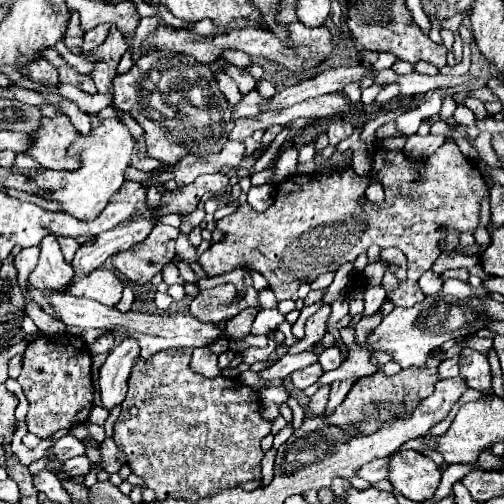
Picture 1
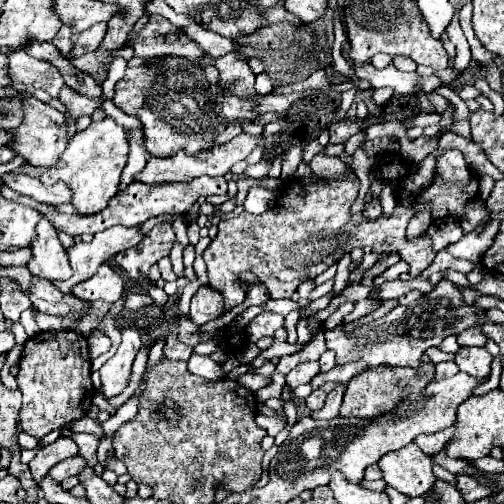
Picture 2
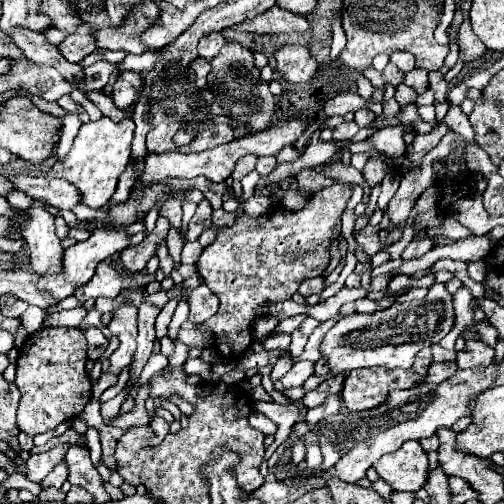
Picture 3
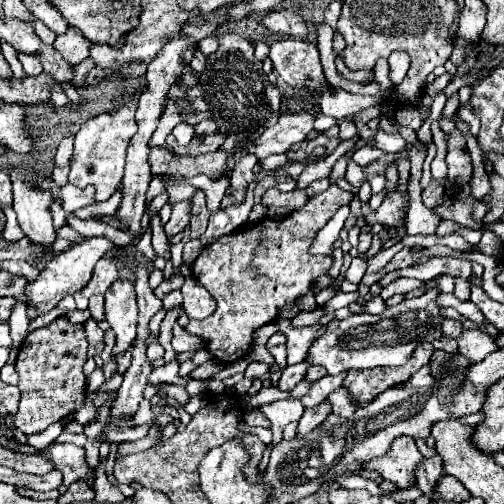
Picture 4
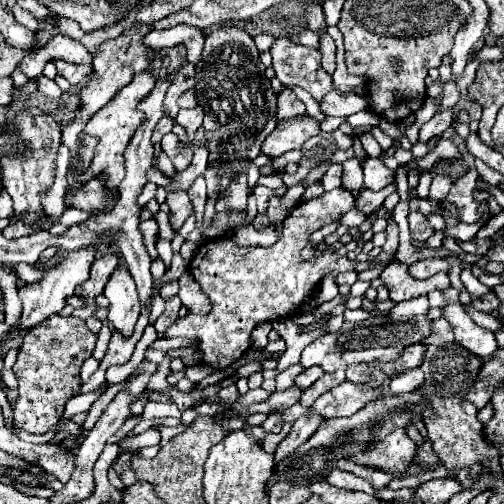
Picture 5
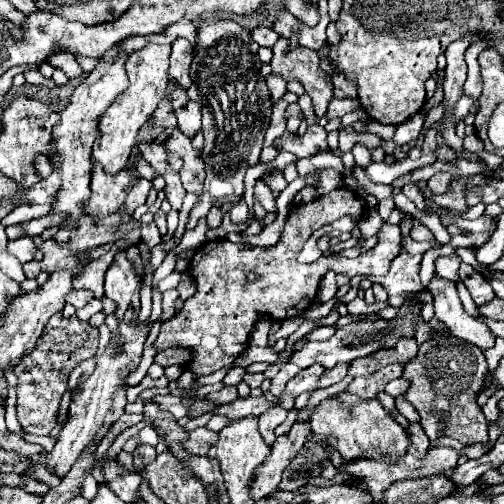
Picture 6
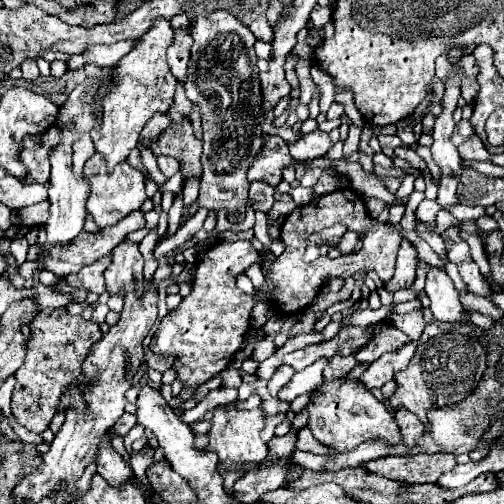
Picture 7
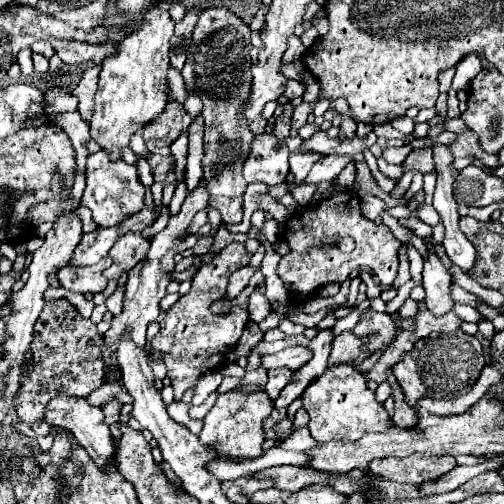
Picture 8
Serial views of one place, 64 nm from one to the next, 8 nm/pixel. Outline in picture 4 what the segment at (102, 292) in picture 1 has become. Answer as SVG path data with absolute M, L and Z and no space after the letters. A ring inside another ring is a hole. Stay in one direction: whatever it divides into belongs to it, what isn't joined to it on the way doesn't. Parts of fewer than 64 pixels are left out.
M100 258L100 260L96 262L96 268L94 268L94 272L92 272L90 282L88 282L82 290L78 290L78 292L74 294L78 308L84 310L84 308L88 306L90 296L94 296L94 294L104 294L114 280L118 280L116 262L114 262L112 258Z

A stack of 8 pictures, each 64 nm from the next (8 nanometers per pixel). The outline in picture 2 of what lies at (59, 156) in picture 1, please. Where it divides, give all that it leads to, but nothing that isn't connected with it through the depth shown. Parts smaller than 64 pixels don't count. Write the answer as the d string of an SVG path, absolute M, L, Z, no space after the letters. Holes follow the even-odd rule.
M26 98L22 102L22 110L24 110L24 118L20 122L18 128L14 130L6 130L10 132L12 140L10 140L10 148L22 156L28 164L40 168L50 168L50 166L62 166L60 162L60 154L66 150L66 116L58 110L54 110L52 106L36 100L36 98Z

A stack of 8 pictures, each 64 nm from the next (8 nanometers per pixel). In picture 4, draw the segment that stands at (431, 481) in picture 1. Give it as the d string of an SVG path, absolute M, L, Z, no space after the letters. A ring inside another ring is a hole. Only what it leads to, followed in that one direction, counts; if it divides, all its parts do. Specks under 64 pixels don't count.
M398 436L392 440L392 446L384 456L364 462L364 468L378 472L384 480L394 482L396 488L408 488L416 482L414 468L418 462L422 462L422 454L418 452L414 438Z

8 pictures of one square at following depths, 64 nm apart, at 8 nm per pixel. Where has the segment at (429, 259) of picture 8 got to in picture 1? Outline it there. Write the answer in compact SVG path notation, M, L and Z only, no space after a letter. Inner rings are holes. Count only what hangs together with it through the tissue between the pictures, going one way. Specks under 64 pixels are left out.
M464 348L460 352L460 376L468 382L470 388L486 390L488 394L492 394L492 390L490 390L492 372L490 372L486 354L472 350L472 348Z

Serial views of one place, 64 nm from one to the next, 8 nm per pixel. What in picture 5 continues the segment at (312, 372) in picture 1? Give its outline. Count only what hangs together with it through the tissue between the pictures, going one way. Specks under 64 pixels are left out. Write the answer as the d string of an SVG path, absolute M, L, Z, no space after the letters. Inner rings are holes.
M294 364L294 366L286 368L284 372L280 372L280 374L276 376L276 392L282 392L282 390L290 388L290 386L294 384L294 378L296 378L302 370L304 370L304 368L302 368L300 364Z

